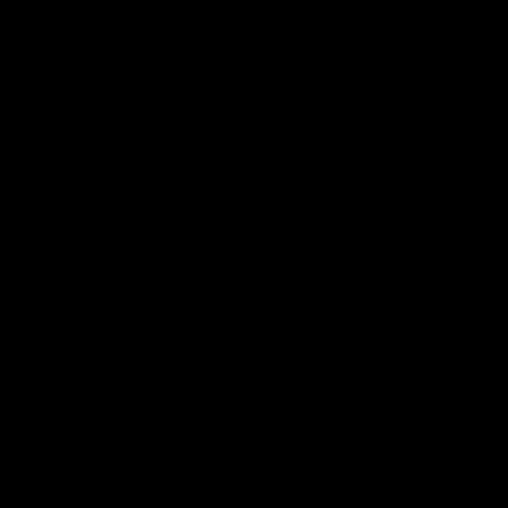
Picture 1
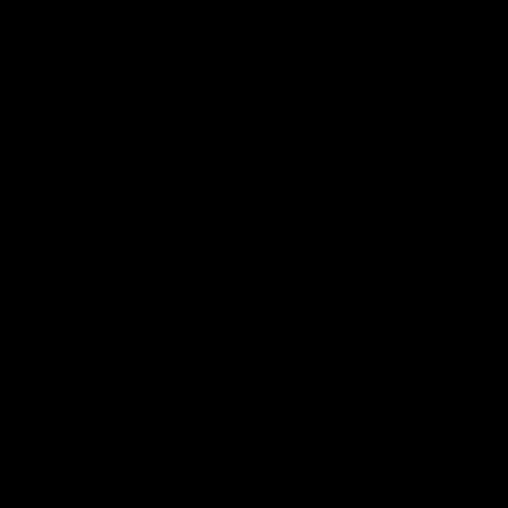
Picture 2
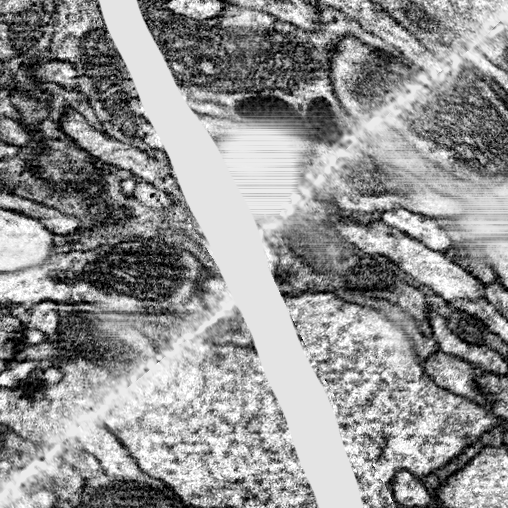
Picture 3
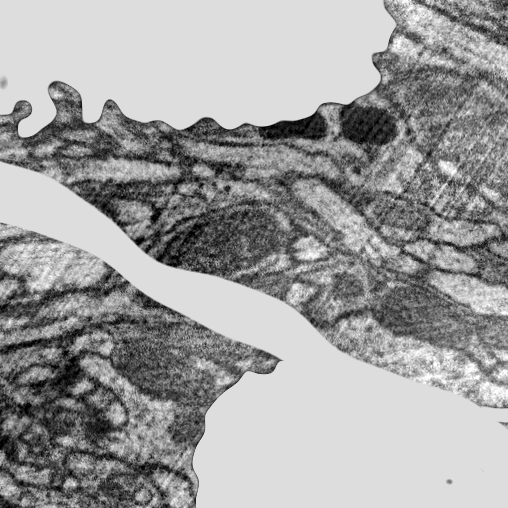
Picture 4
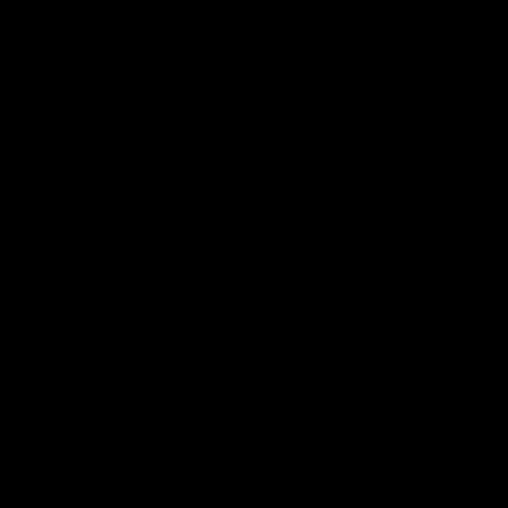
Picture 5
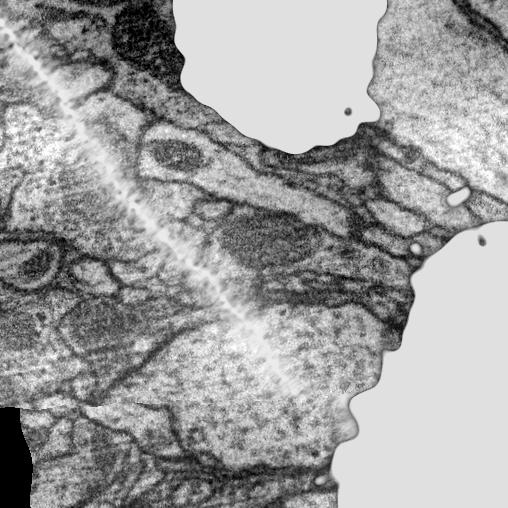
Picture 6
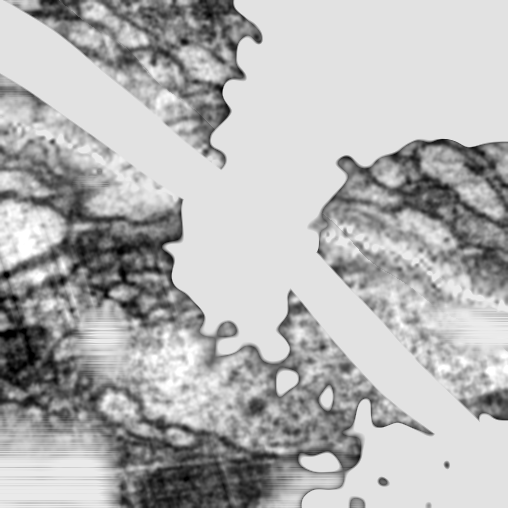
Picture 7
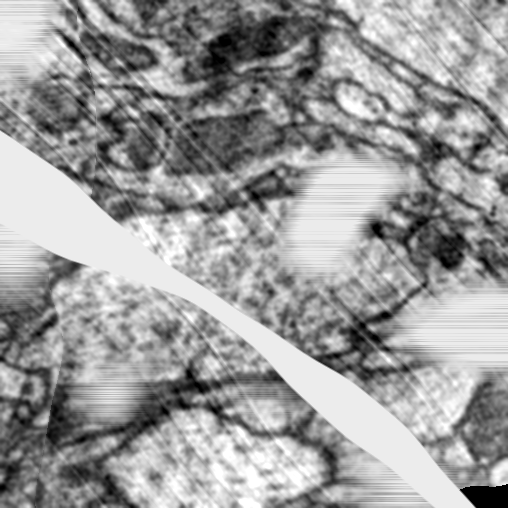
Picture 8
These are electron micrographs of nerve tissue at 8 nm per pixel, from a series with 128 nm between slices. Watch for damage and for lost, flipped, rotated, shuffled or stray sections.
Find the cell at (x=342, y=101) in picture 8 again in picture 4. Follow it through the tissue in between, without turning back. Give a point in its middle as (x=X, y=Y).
(x=449, y=259)

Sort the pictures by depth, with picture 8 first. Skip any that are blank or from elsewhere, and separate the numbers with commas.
8, 6, 7, 3, 4

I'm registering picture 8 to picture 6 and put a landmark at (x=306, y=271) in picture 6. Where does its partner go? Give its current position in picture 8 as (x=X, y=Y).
(x=276, y=163)

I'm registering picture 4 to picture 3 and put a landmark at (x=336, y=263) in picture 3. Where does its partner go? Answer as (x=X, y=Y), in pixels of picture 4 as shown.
(x=372, y=292)

